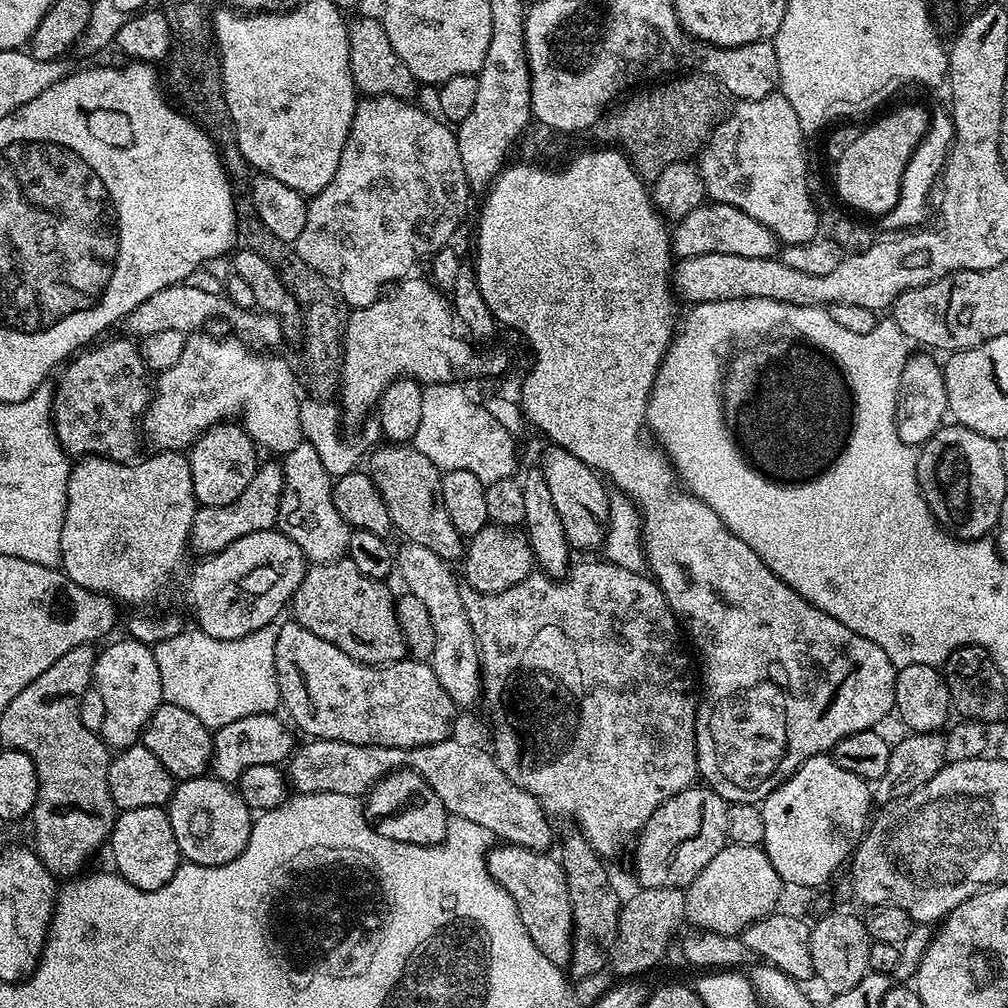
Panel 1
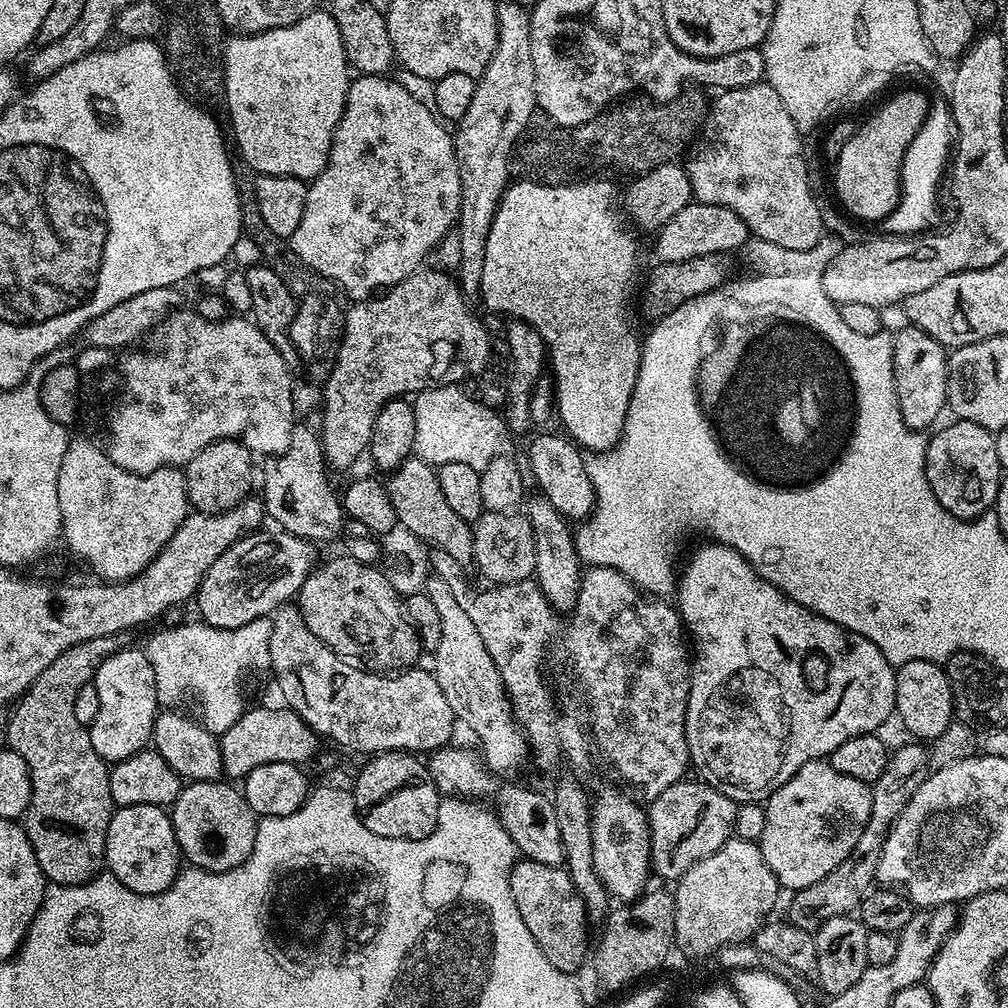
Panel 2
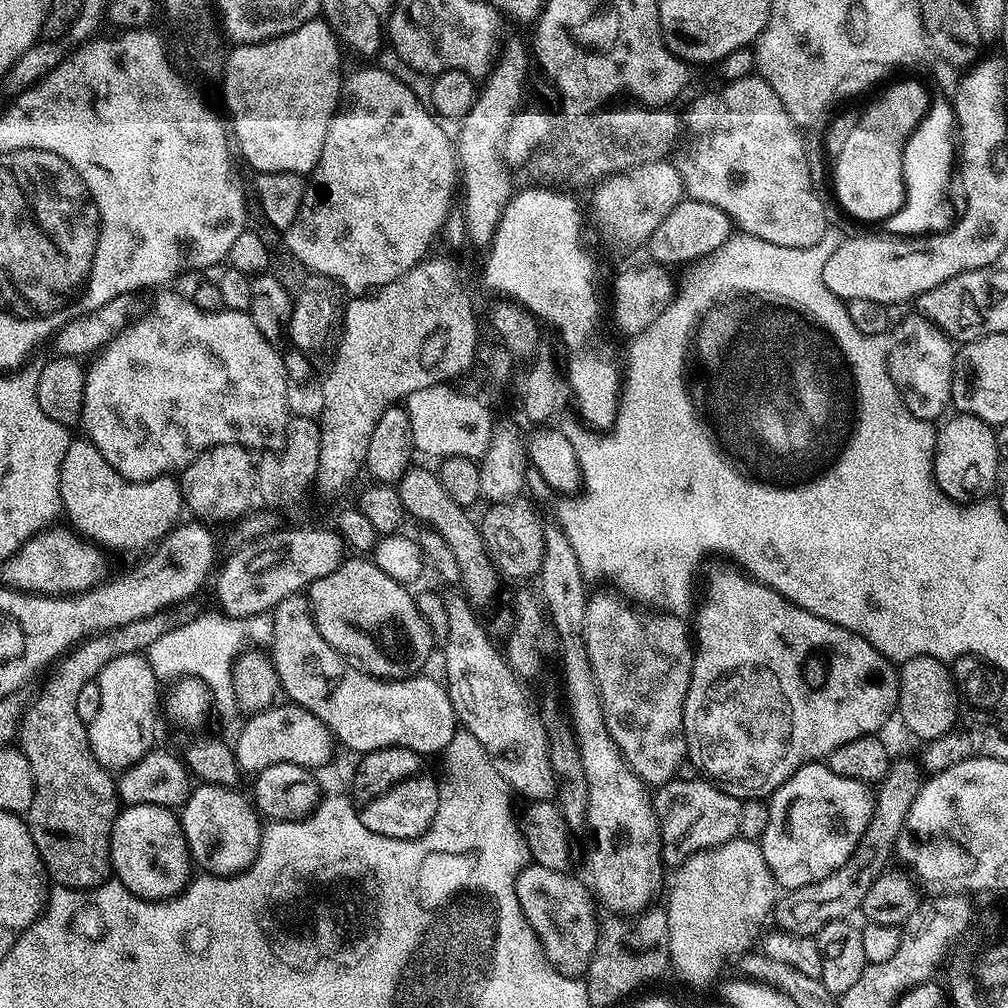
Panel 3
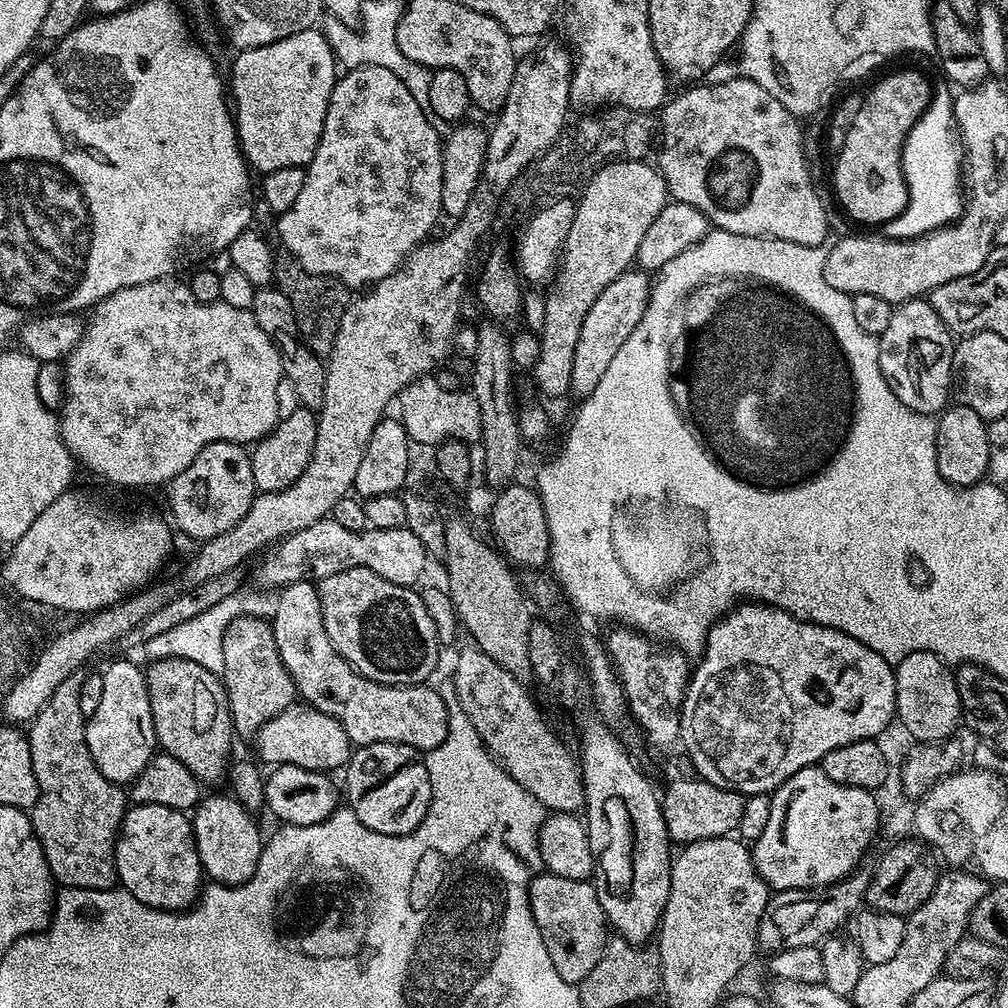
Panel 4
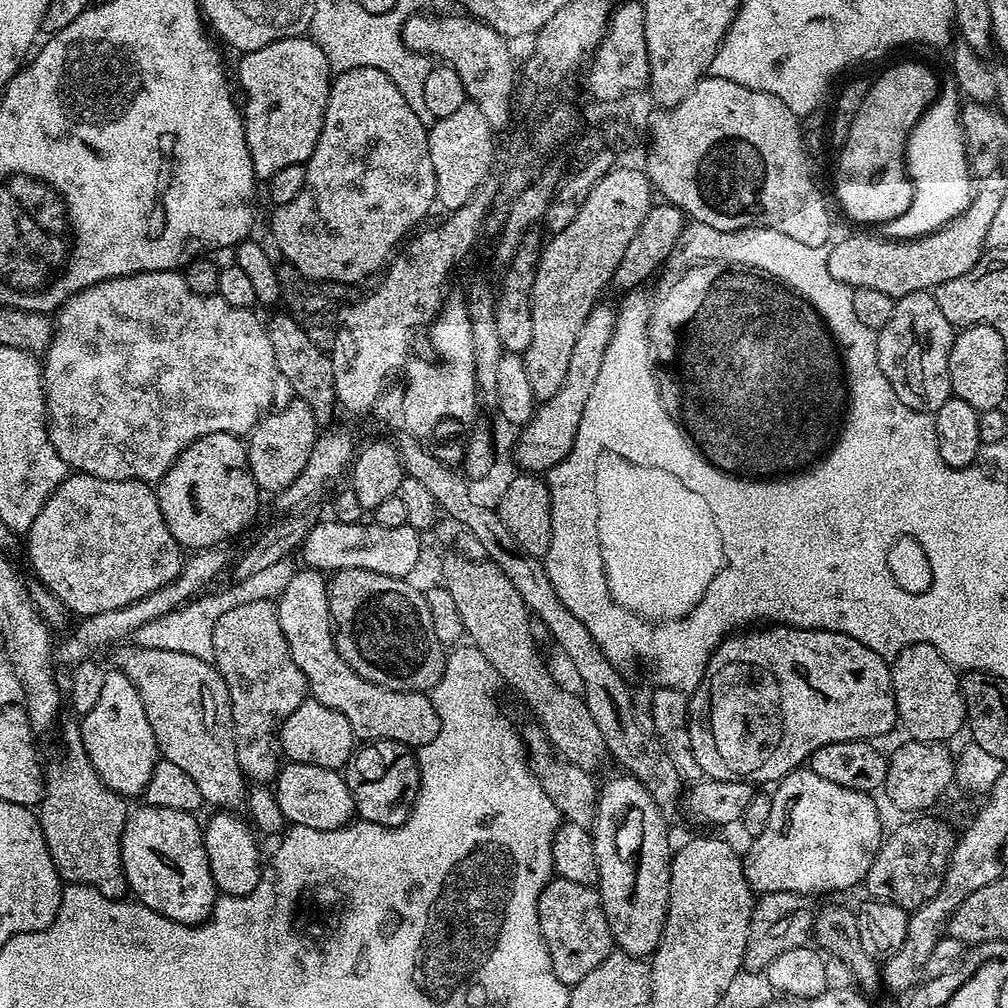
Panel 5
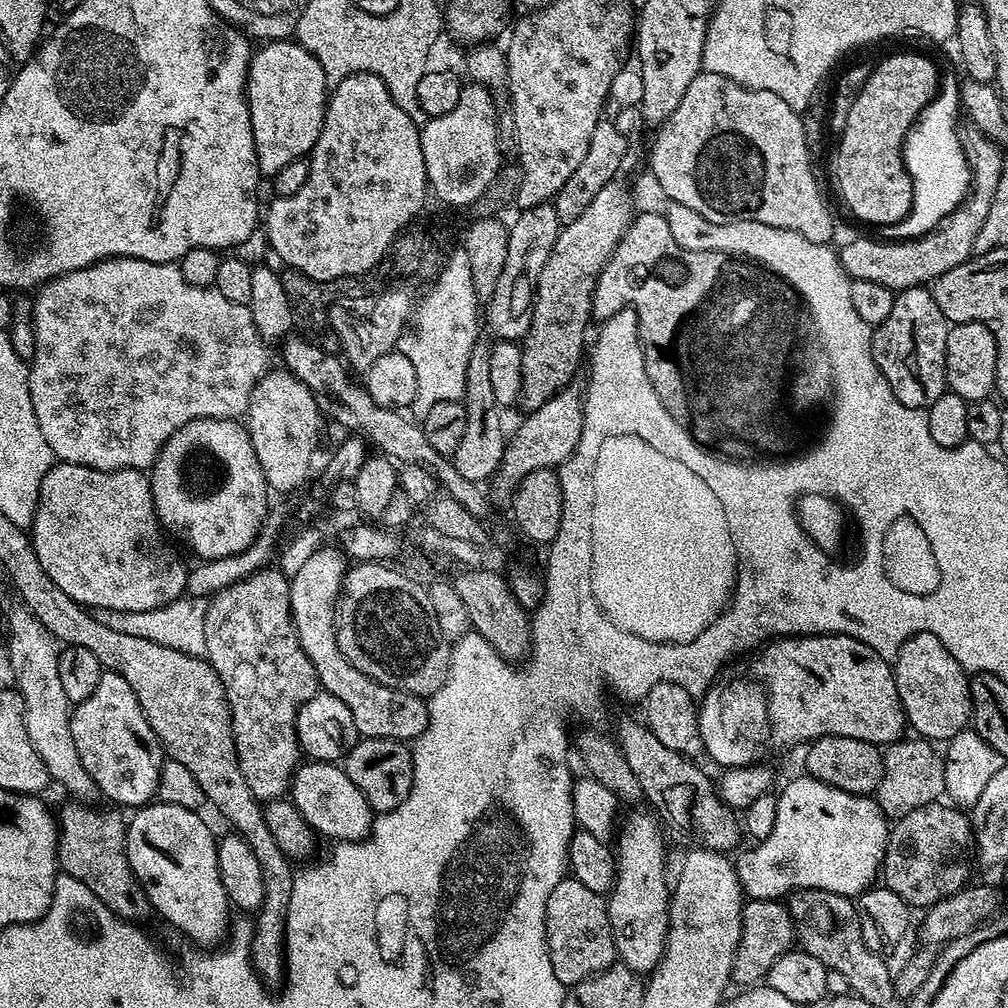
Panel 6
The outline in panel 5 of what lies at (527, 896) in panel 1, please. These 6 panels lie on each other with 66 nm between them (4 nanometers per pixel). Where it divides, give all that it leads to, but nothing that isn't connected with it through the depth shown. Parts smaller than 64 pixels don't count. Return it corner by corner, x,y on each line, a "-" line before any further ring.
553,878
538,898
538,922
544,945
548,947
552,969
557,981
569,986
582,982
602,958
614,951
612,931
602,910
599,891
578,882

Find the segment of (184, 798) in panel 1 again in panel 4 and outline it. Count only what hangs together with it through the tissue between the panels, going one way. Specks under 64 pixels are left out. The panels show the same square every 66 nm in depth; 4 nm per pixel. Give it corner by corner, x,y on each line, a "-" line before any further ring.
205,795
196,805
190,819
200,867
209,881
218,884
241,884
254,874
260,857
262,836
260,840
260,828
256,825
257,817
247,812
235,796

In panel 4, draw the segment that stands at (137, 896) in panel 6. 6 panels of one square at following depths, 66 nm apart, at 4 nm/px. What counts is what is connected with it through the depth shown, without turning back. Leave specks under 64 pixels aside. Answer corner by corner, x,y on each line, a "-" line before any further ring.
83,671
70,674
66,682
62,682
50,694
50,702
42,706
40,713
30,721
26,728
28,745
30,746
30,762
34,762
34,778
38,778
38,798
30,810
32,829
40,843
42,854
52,869
52,878
57,885
66,888
93,888
102,890
113,887
116,878
116,834
130,800
125,789
115,784
94,762
90,750
86,746
84,726
86,718
78,706
78,694
82,690

